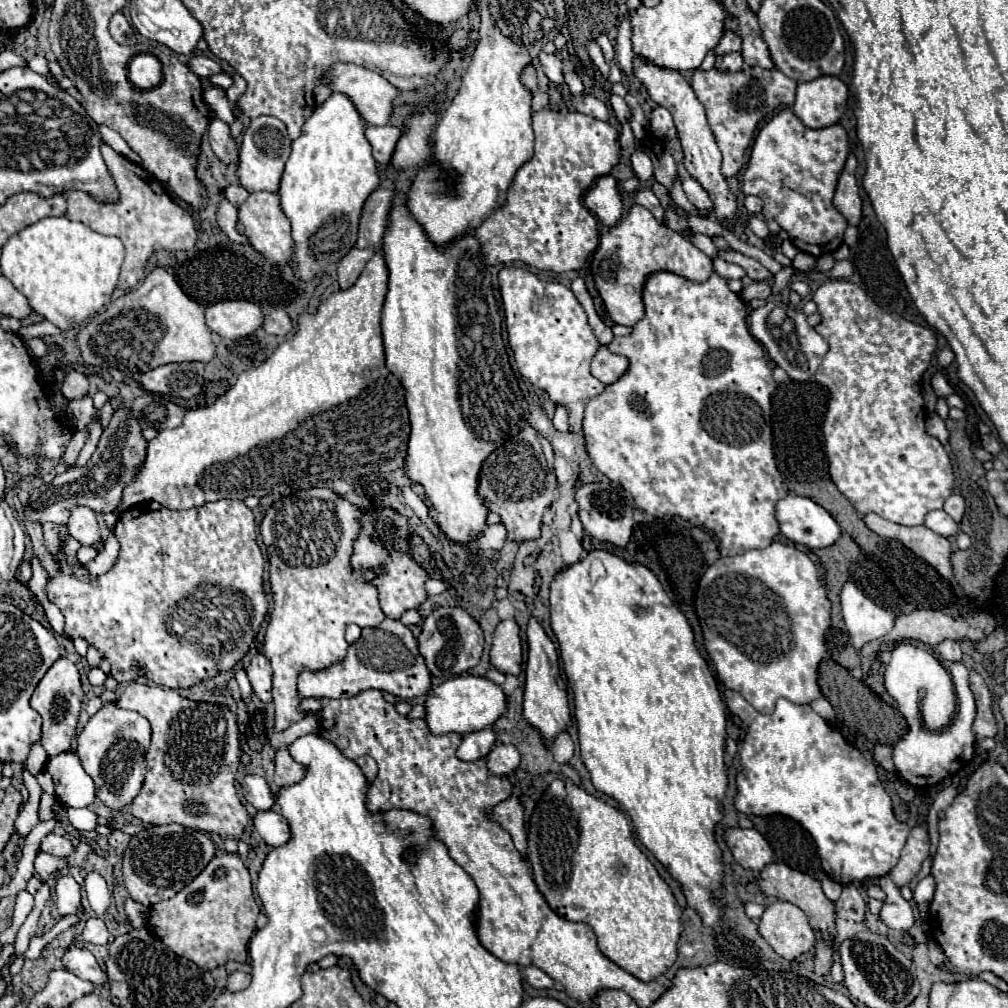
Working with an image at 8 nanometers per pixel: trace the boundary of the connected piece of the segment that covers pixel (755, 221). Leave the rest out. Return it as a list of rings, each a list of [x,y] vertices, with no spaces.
[[[752,215],[748,221],[748,227],[758,235],[758,237],[766,237],[768,235],[768,225],[760,215]]]

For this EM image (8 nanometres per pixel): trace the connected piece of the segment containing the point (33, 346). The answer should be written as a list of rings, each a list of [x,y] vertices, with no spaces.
[[[28,339],[26,349],[32,357],[44,357],[46,355],[46,345],[44,345],[42,339]]]

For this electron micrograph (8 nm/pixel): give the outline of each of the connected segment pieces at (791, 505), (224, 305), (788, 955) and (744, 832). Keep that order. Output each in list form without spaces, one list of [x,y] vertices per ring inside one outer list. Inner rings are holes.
[[[788,495],[776,505],[776,521],[782,537],[808,549],[830,547],[840,537],[840,527],[832,515],[808,497]]]
[[[218,301],[206,307],[206,325],[224,339],[240,339],[260,329],[262,311],[250,301]]]
[[[776,901],[764,909],[758,933],[780,957],[788,961],[814,947],[814,933],[804,911],[788,901]]]
[[[726,829],[724,843],[728,845],[736,863],[740,863],[744,869],[760,871],[764,865],[772,863],[774,853],[768,841],[756,829]]]

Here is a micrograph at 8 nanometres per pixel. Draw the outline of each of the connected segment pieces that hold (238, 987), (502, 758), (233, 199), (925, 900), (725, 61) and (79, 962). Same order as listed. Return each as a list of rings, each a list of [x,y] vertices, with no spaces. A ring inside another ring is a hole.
[[[236,971],[236,973],[232,973],[230,977],[228,977],[228,985],[226,985],[226,989],[228,991],[242,991],[242,989],[246,989],[248,985],[250,985],[250,975],[248,973],[240,973],[240,971]]]
[[[496,745],[486,755],[486,767],[492,775],[512,775],[520,763],[520,755],[512,745]]]
[[[230,185],[230,187],[226,187],[224,195],[226,195],[226,199],[228,199],[234,207],[238,207],[238,205],[242,205],[242,203],[248,199],[250,193],[248,193],[244,187],[240,187],[240,185]]]
[[[932,875],[924,877],[924,879],[916,885],[916,889],[914,889],[914,901],[920,903],[920,905],[928,905],[930,899],[934,897],[934,889],[936,889],[934,877],[932,877]]]
[[[736,51],[736,53],[726,53],[722,57],[722,63],[718,65],[722,71],[740,71],[744,65],[744,59],[742,59],[742,53]]]
[[[80,945],[68,947],[62,955],[62,965],[70,973],[74,973],[76,977],[86,979],[94,985],[100,985],[102,989],[108,989],[106,973],[100,969],[100,965],[98,965],[96,957],[92,955],[92,951],[88,951],[86,947],[80,947]]]

